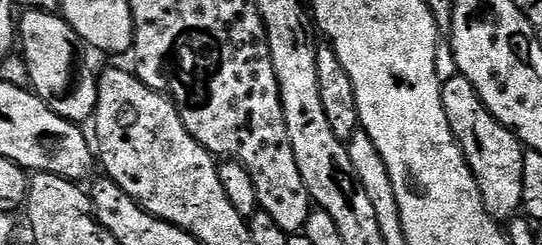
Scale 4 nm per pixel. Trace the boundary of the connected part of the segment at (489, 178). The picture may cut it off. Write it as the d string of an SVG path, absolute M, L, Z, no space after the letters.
M460 74L442 82L442 101L444 102L444 114L448 114L448 126L452 130L455 141L462 147L462 153L468 162L468 166L474 171L474 177L488 214L499 222L509 221L519 215L522 207L522 195L524 194L524 158L526 152L524 146L518 141L518 137L513 132L509 132L487 110L480 94L476 94L476 86L472 86L472 82L468 82L468 78L464 78Z

